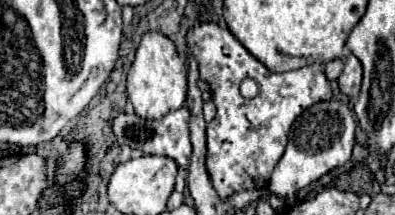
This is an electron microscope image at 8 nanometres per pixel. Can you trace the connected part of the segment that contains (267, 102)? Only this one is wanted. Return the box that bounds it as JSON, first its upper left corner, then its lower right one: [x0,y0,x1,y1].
[186,23,332,199]

